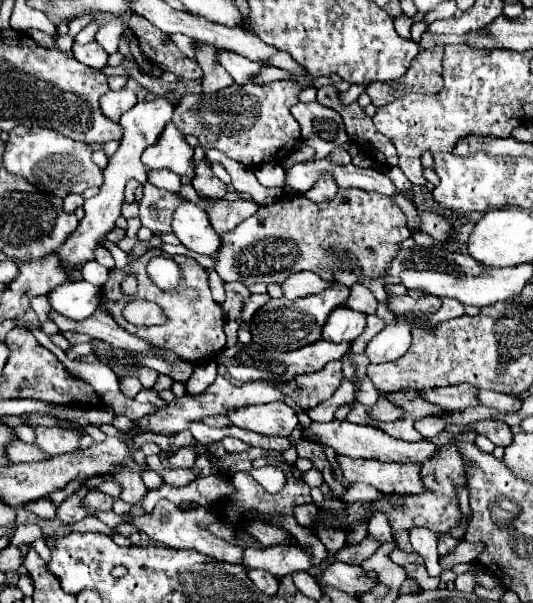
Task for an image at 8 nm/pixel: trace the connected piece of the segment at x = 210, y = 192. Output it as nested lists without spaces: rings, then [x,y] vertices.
[[[207,160],[195,166],[193,188],[197,190],[197,194],[203,194],[205,198],[213,198],[213,200],[221,200],[227,194],[227,186],[211,172]]]

